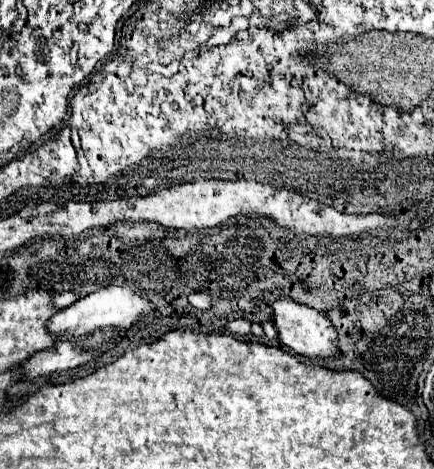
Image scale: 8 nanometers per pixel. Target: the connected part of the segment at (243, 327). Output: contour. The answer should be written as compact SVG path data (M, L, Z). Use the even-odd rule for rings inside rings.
M245 319L229 321L229 323L225 325L225 329L227 329L231 335L239 335L239 337L251 335L251 323L249 323L249 321L245 321Z

